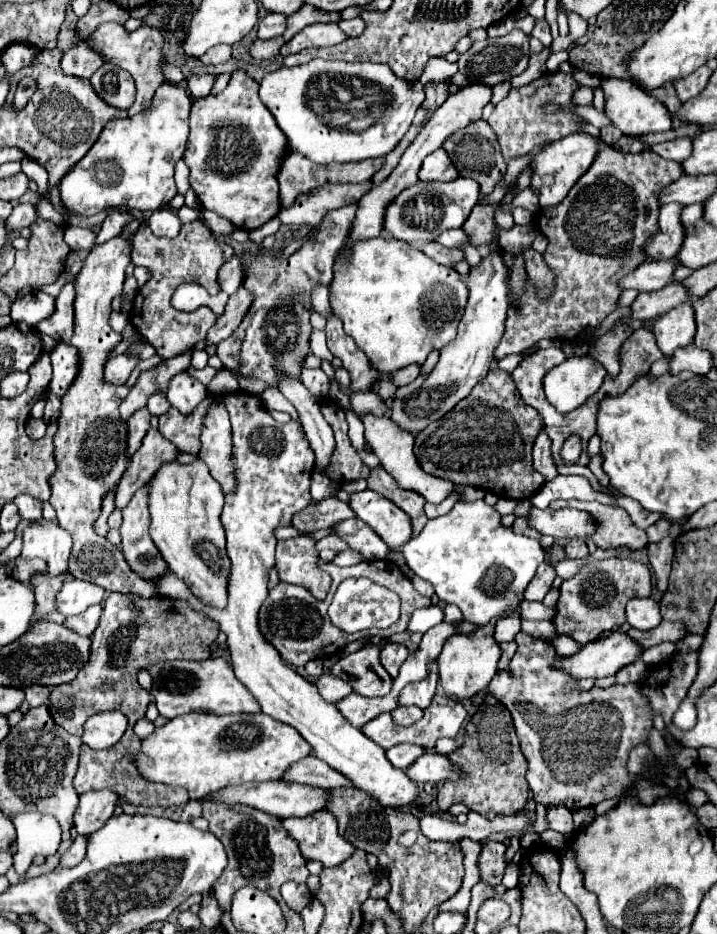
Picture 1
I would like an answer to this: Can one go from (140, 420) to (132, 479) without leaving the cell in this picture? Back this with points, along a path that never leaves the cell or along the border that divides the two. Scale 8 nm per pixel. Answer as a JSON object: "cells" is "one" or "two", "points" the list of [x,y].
{"cells":"two","points":[[130,459],[133,457],[133,454],[141,447],[143,438],[145,437],[145,434],[147,434],[147,432],[149,431],[150,427]]}

